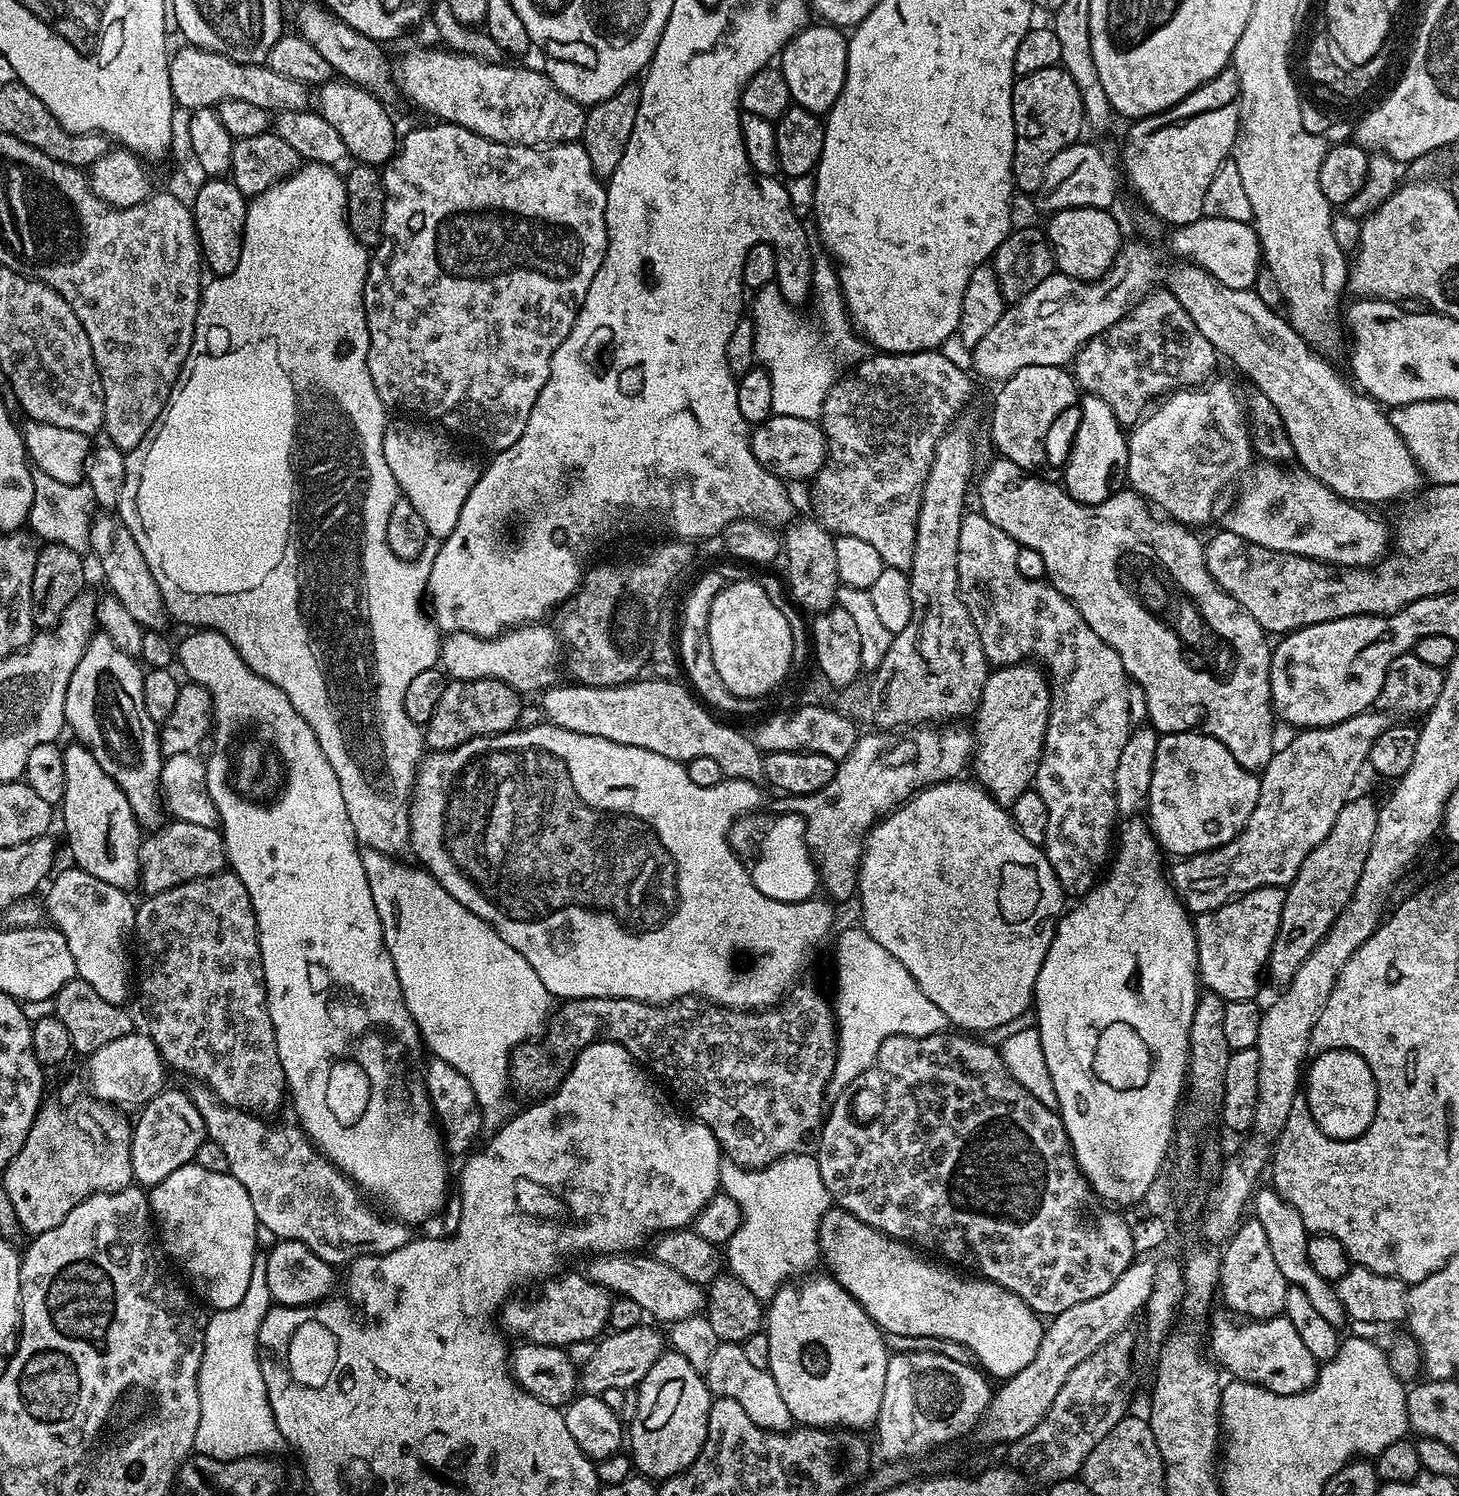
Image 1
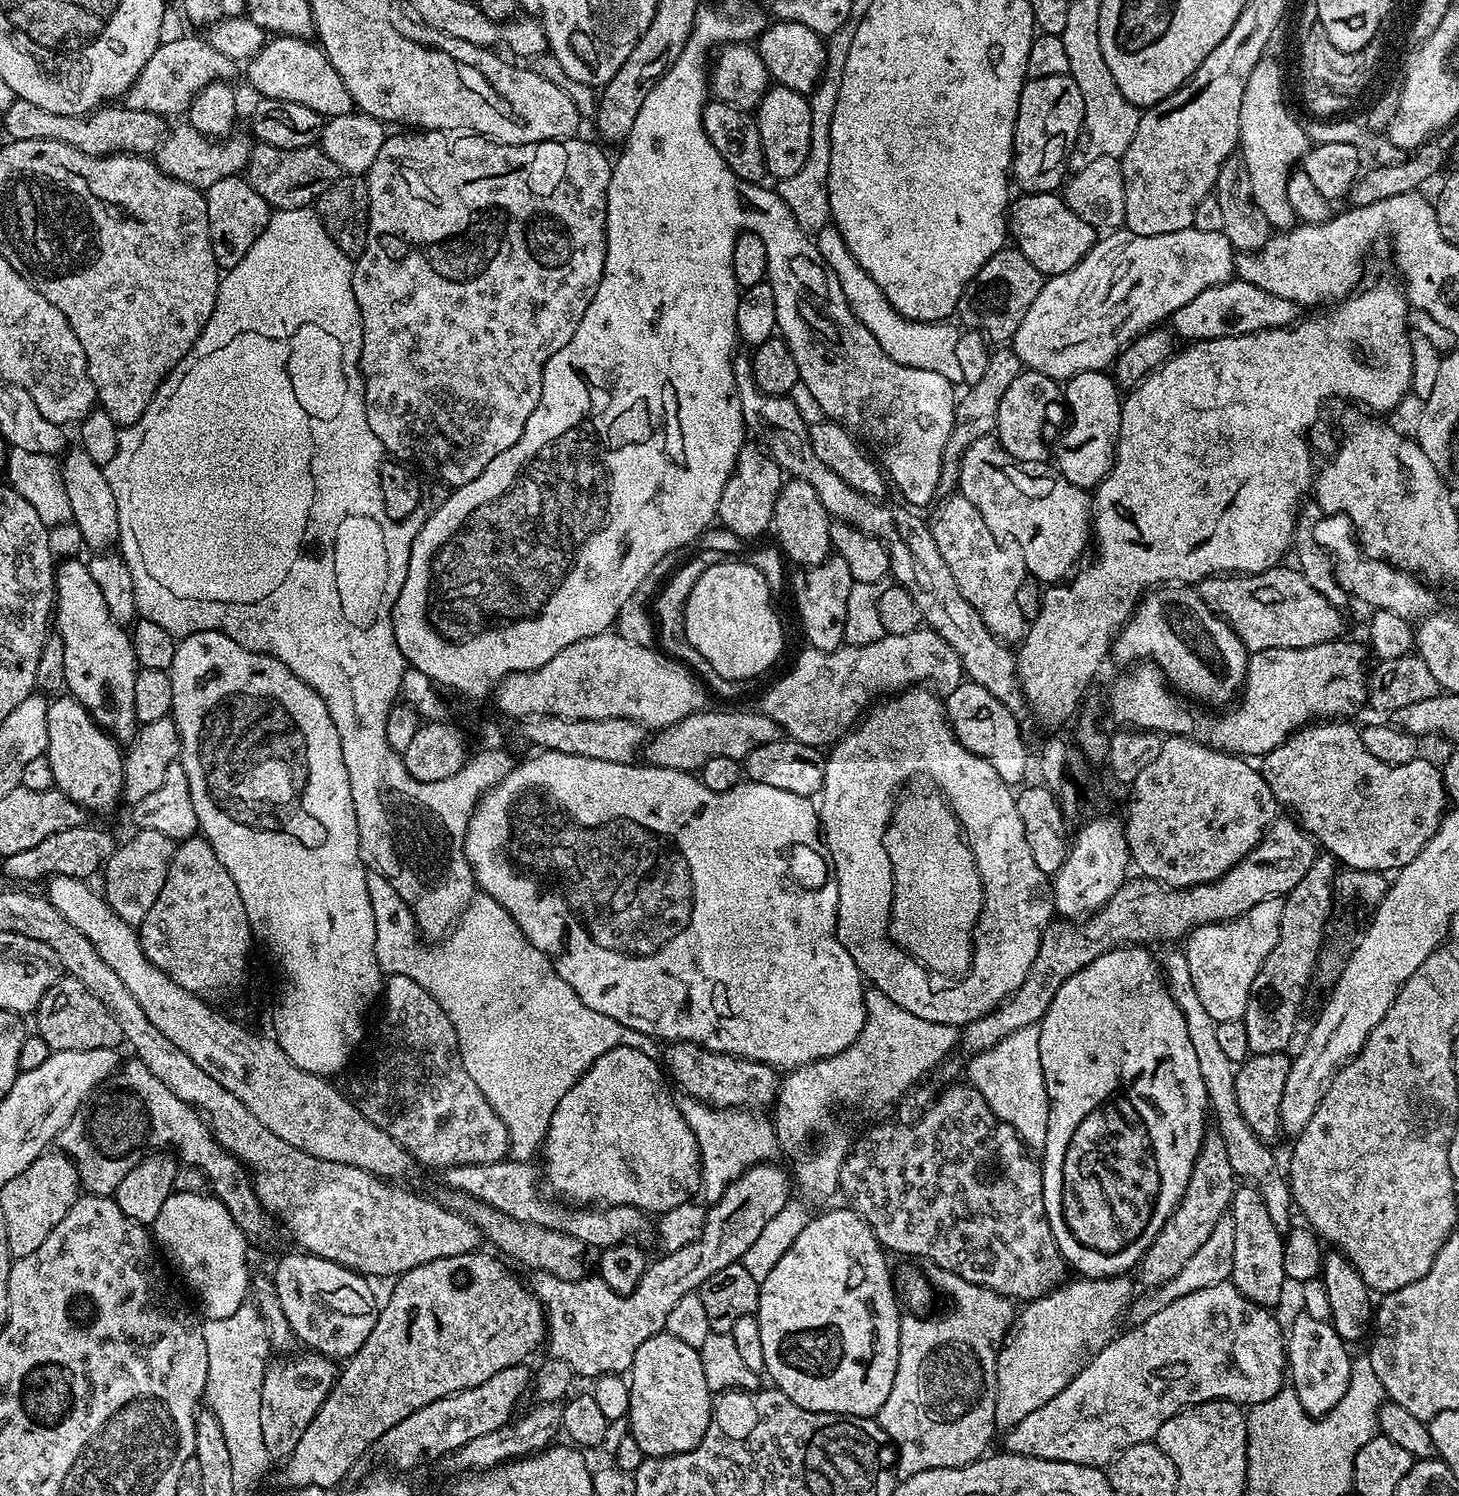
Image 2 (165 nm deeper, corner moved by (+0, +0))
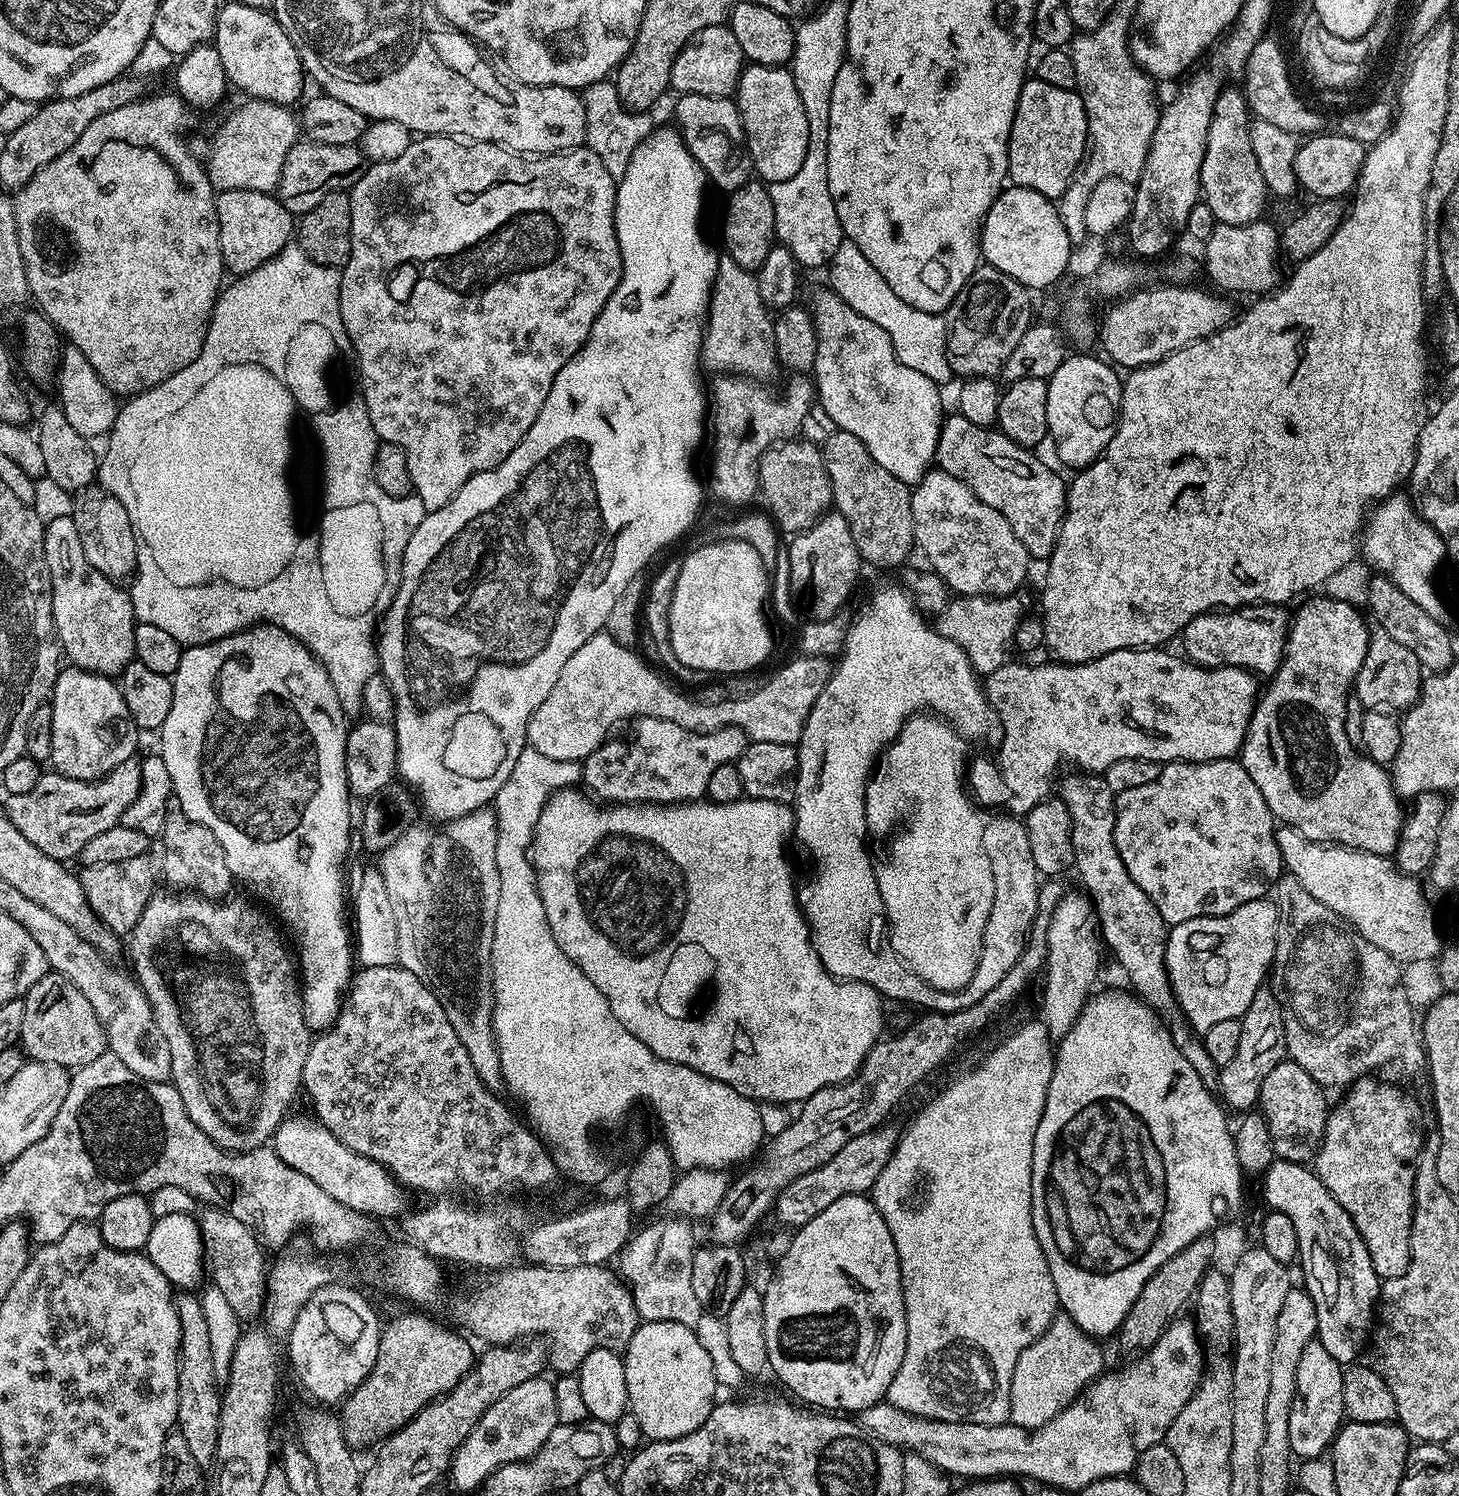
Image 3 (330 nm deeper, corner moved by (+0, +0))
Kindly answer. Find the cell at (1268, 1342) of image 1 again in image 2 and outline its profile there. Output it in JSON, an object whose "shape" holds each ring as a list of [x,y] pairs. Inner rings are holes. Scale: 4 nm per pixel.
{"shape":[[[1231,1282],[1206,1286],[1206,1290],[1194,1290],[1194,1294],[1186,1294],[1186,1298],[1170,1302],[1170,1306],[1146,1318],[1146,1322],[1129,1327],[1129,1332],[1124,1332],[1121,1336],[1120,1333],[1113,1335],[1112,1339],[1085,1363],[1080,1373],[1061,1392],[1054,1394],[1050,1402],[1046,1402],[1046,1406],[1034,1410],[1034,1414],[1026,1414],[1022,1422],[1018,1422],[1003,1433],[1005,1435],[1003,1447],[1019,1456],[1033,1456],[1054,1462],[1074,1462],[1086,1466],[1107,1466],[1130,1446],[1155,1441],[1158,1430],[1162,1430],[1162,1422],[1166,1422],[1191,1404],[1201,1404],[1207,1400],[1229,1400],[1232,1404],[1251,1406],[1274,1398],[1286,1384],[1286,1332],[1282,1324],[1280,1328],[1279,1322],[1268,1312],[1271,1311],[1267,1307],[1246,1299]]]}

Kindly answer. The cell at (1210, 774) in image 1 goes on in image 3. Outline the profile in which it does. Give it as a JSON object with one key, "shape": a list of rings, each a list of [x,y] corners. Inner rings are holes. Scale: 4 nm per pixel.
{"shape":[[[1239,759],[1207,760],[1201,764],[1191,764],[1189,760],[1173,760],[1172,763],[1161,767],[1158,778],[1154,778],[1154,782],[1146,782],[1146,786],[1137,786],[1131,790],[1122,790],[1115,793],[1115,798],[1114,846],[1130,874],[1130,878],[1142,888],[1146,898],[1150,898],[1150,902],[1154,904],[1158,914],[1169,926],[1190,922],[1194,918],[1203,916],[1225,916],[1238,910],[1238,906],[1242,906],[1246,902],[1263,900],[1282,875],[1284,859],[1280,857],[1280,851],[1276,845],[1276,828],[1272,811],[1266,806],[1266,798],[1262,798],[1262,790],[1258,790],[1258,786],[1254,786],[1254,778],[1250,778],[1250,774],[1246,774]]]}

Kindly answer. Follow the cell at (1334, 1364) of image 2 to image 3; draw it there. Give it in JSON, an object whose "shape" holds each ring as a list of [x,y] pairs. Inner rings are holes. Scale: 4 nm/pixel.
{"shape":[[[1319,1339],[1312,1340],[1310,1346],[1302,1350],[1302,1358],[1298,1361],[1294,1406],[1290,1410],[1290,1446],[1293,1457],[1301,1461],[1315,1460],[1331,1449],[1332,1441],[1346,1420],[1342,1398],[1344,1374],[1345,1369],[1326,1351],[1326,1346],[1322,1346]]]}

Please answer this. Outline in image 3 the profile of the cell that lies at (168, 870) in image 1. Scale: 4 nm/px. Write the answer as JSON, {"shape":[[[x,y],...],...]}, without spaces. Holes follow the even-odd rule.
{"shape":[[[147,855],[138,858],[126,858],[126,862],[106,862],[105,864],[90,864],[81,867],[78,872],[80,886],[86,894],[86,902],[94,910],[94,914],[104,925],[115,932],[117,936],[124,938],[132,931],[134,925],[138,922],[138,918],[142,916],[142,910],[146,908],[149,900],[152,899],[157,891],[156,876],[158,880],[158,872],[152,869],[152,864],[148,861]]]}

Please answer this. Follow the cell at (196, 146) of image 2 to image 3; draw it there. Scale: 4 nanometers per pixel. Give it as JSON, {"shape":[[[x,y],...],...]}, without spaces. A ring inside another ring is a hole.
{"shape":[[[248,98],[224,120],[224,125],[211,137],[212,149],[206,161],[208,181],[213,189],[254,190],[275,193],[280,187],[286,154],[298,143],[302,129],[291,107],[269,100]]]}

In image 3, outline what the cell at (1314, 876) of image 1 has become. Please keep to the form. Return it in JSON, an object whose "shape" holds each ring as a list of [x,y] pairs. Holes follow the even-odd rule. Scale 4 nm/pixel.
{"shape":[[[1262,987],[1258,994],[1254,994],[1254,1002],[1250,1002],[1240,1021],[1242,1035],[1238,1041],[1238,1054],[1230,1061],[1230,1066],[1219,1069],[1218,1096],[1229,1109],[1232,1107],[1239,1114],[1247,1114],[1260,1103],[1260,1091],[1266,1074],[1270,1074],[1270,1070],[1274,1070],[1274,1066],[1278,1066],[1278,1062],[1286,1056],[1282,1006],[1271,987]]]}

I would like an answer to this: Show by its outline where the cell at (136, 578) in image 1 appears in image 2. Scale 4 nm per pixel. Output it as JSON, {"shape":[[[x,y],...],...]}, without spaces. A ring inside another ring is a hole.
{"shape":[[[79,446],[69,447],[63,453],[60,464],[61,478],[64,480],[65,492],[70,500],[72,511],[71,523],[76,524],[80,536],[89,544],[92,550],[108,550],[120,538],[118,526],[118,506],[114,502],[114,490],[110,490],[110,482],[106,478],[103,467],[86,454],[86,450]]]}

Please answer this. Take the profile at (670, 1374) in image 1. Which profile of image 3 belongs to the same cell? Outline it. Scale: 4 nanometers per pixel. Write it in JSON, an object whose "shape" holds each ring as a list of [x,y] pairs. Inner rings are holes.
{"shape":[[[650,1320],[641,1323],[630,1338],[622,1357],[625,1366],[626,1387],[629,1391],[628,1407],[638,1418],[638,1426],[642,1426],[645,1437],[649,1441],[677,1440],[702,1426],[717,1403],[718,1385],[714,1378],[714,1365],[706,1355],[702,1342],[698,1342],[693,1329],[682,1326],[678,1322],[658,1322]]]}

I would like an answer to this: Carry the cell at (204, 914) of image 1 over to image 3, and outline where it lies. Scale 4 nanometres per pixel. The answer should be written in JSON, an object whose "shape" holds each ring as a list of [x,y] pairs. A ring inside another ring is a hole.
{"shape":[[[169,810],[164,816],[164,826],[162,829],[162,837],[164,836],[164,872],[162,868],[162,876],[169,880],[171,887],[176,890],[187,890],[192,894],[199,894],[209,898],[224,898],[229,895],[228,892],[234,885],[234,877],[230,866],[226,866],[226,854],[222,850],[222,846],[218,846],[218,838],[214,838],[214,834],[210,834],[210,830],[206,830],[206,826],[202,826],[198,822],[194,822],[185,812],[179,810]]]}

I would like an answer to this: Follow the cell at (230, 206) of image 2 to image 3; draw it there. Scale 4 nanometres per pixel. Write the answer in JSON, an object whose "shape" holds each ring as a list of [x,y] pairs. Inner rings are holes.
{"shape":[[[226,190],[216,198],[218,214],[218,242],[222,250],[225,269],[233,277],[245,276],[258,270],[258,266],[274,258],[294,236],[294,216],[282,206],[271,192],[254,190]]]}

